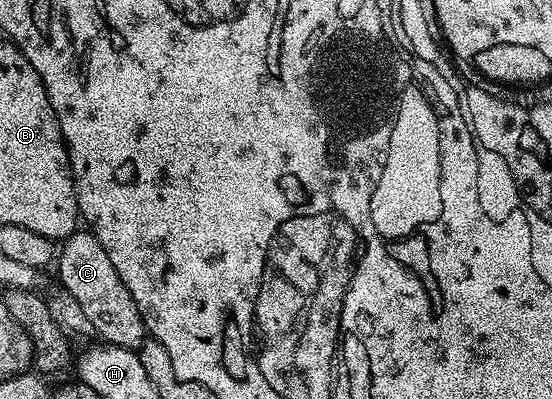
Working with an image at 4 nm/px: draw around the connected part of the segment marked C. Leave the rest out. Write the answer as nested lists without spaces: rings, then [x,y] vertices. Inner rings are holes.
[[[82,228],[67,236],[61,245],[57,266],[62,288],[80,304],[103,343],[131,350],[139,349],[144,344],[148,333],[142,312],[93,232]]]

